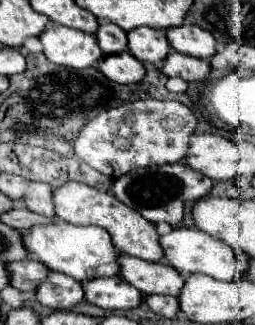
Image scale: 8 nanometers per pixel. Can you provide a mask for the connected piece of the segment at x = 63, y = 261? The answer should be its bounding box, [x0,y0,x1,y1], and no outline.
[22,222,116,282]

